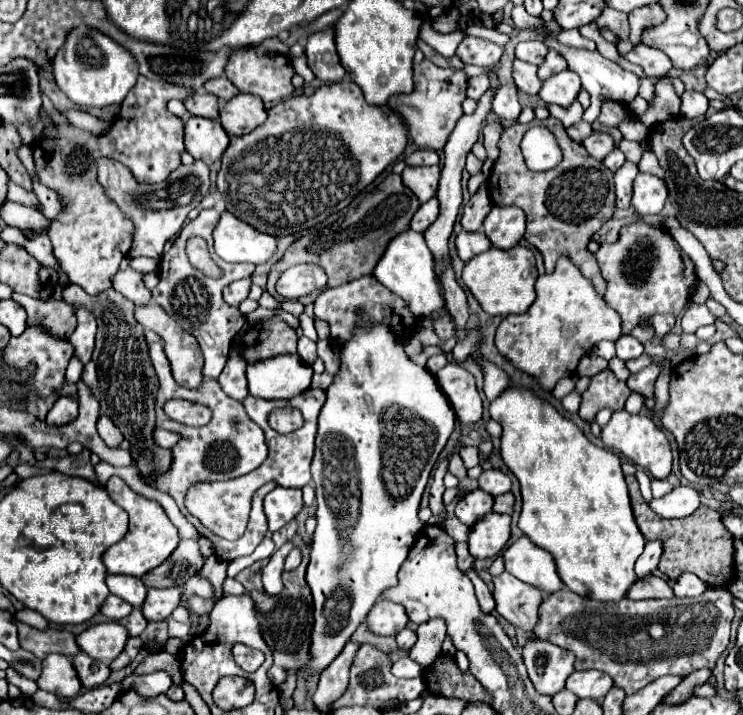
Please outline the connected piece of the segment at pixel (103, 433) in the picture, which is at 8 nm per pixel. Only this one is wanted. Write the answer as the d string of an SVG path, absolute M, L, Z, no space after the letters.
M100 415L100 419L98 419L98 433L108 447L116 447L122 441L120 429L106 415Z

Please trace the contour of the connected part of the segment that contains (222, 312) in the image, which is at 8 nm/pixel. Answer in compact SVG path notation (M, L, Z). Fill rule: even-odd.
M202 209L200 215L194 221L190 221L178 233L178 237L172 243L172 253L168 253L168 263L160 263L160 283L152 289L152 299L158 305L162 305L162 309L172 319L182 321L186 331L192 333L198 339L202 355L204 355L204 369L202 369L202 373L204 373L204 377L212 377L212 379L218 379L220 371L224 369L224 363L226 363L228 351L230 351L230 343L232 343L234 335L240 331L240 327L246 321L246 317L240 315L238 307L230 307L222 299L222 289L228 283L244 279L246 275L254 273L254 265L250 265L250 263L224 263L222 259L218 259L214 255L214 261L218 263L218 267L222 267L224 277L208 279L208 277L204 277L200 271L196 271L188 263L188 257L186 257L186 251L184 251L186 241L192 235L204 237L208 241L208 245L210 245L210 251L212 251L212 229L214 229L218 217L220 217L220 213L216 209Z

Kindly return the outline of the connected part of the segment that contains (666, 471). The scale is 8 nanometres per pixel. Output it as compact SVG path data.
M614 411L612 419L602 427L600 439L608 449L622 453L634 465L638 465L644 471L648 471L654 479L666 479L670 475L670 469L672 469L670 443L666 439L666 435L662 433L662 429L650 417L630 415L626 411Z

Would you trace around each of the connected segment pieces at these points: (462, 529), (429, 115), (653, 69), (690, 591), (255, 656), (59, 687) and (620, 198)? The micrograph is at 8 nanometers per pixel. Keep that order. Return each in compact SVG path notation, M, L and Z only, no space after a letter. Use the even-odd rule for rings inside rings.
M457 517L447 518L443 523L444 530L455 542L466 542L470 527L463 524Z
M424 59L422 63L414 65L414 91L408 95L392 95L388 99L388 105L404 119L408 133L418 147L442 149L456 121L464 115L462 101L466 99L466 81L468 75L464 73L464 69L442 69Z
M636 45L630 53L624 55L624 59L628 59L630 63L636 63L644 69L646 75L668 75L668 71L672 69L672 61L668 59L668 55L664 55L664 51L648 47L648 45Z
M684 573L674 583L674 595L676 597L698 597L706 587L708 585L704 585L704 581L700 581L694 573Z
M236 643L232 647L232 657L234 657L236 665L242 667L244 671L256 671L264 661L264 655L260 651L252 651L250 647L246 647L242 643Z
M48 655L42 661L42 675L36 683L42 691L56 693L64 699L76 697L82 689L82 683L72 669L72 661L64 655Z
M626 161L616 173L614 173L614 181L616 181L616 207L618 209L626 209L630 205L632 199L632 181L638 175L638 167L632 161Z

